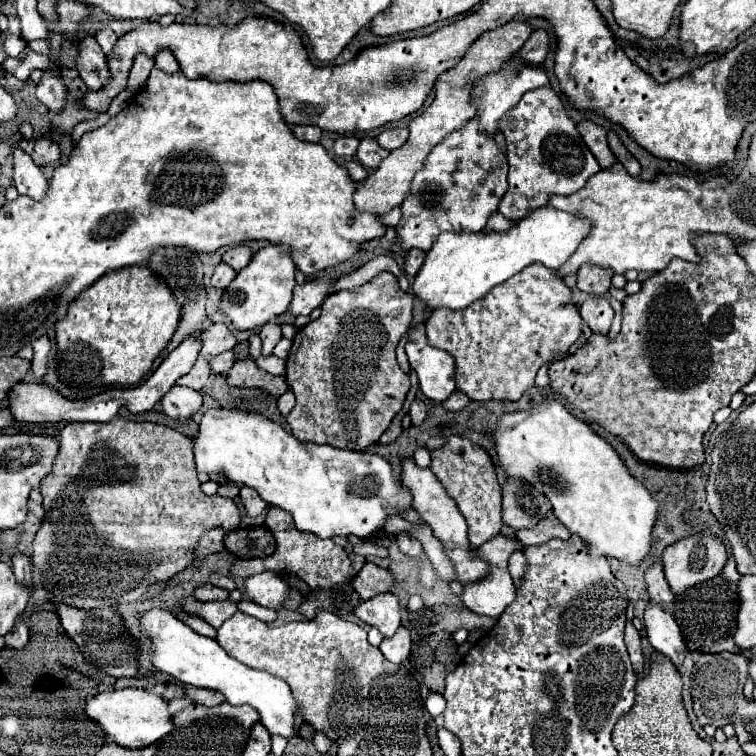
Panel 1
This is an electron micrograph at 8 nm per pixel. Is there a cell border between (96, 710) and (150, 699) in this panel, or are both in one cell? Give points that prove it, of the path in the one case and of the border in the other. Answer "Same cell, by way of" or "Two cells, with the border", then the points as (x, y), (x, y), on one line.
Same cell, by way of (123, 706)

